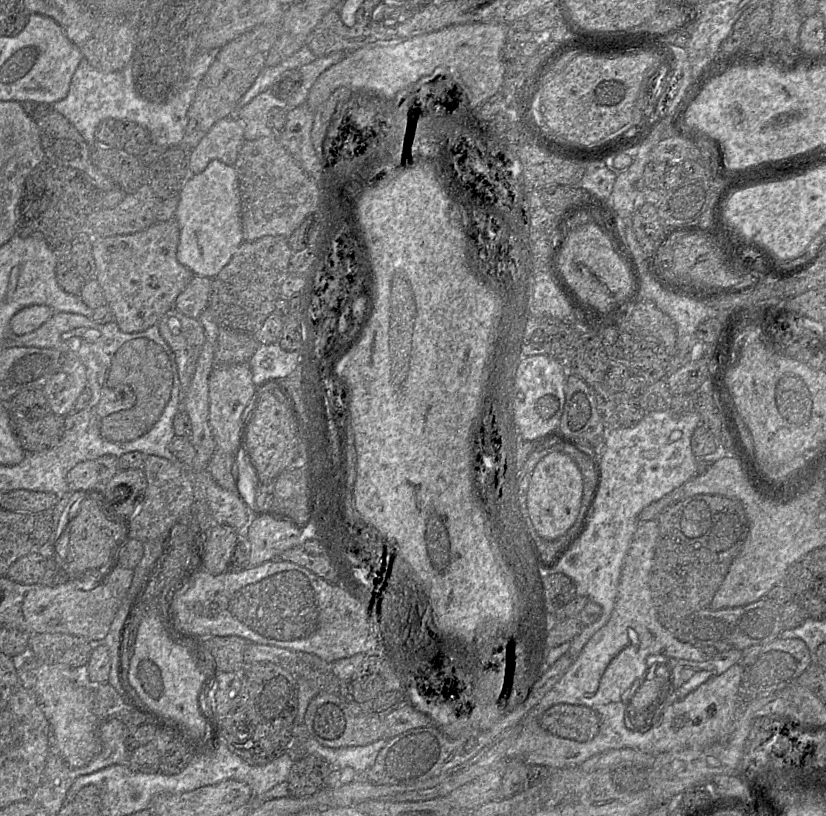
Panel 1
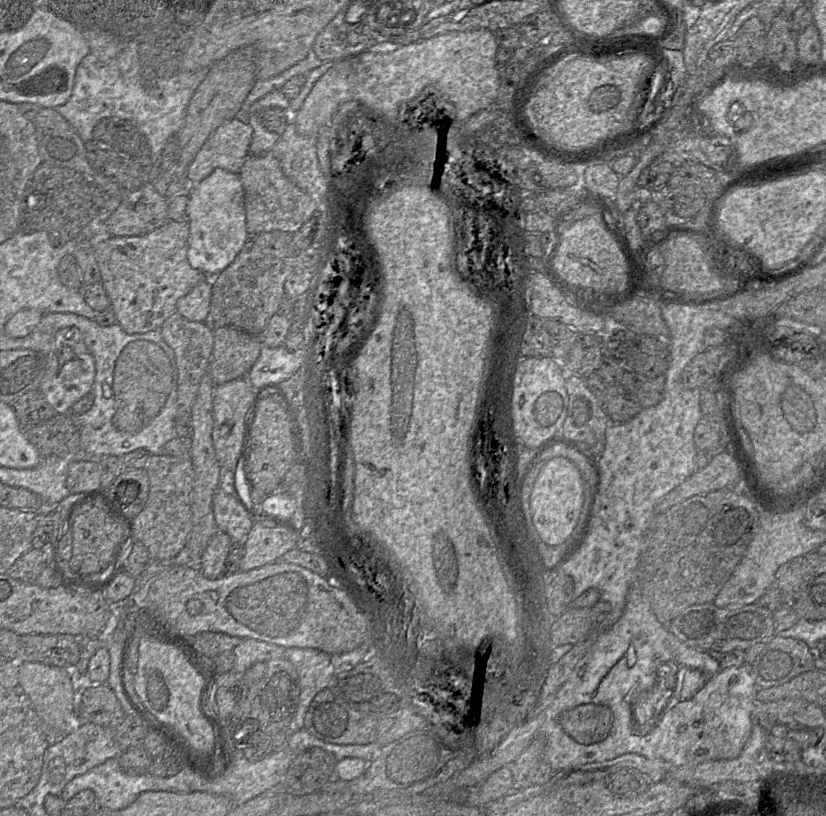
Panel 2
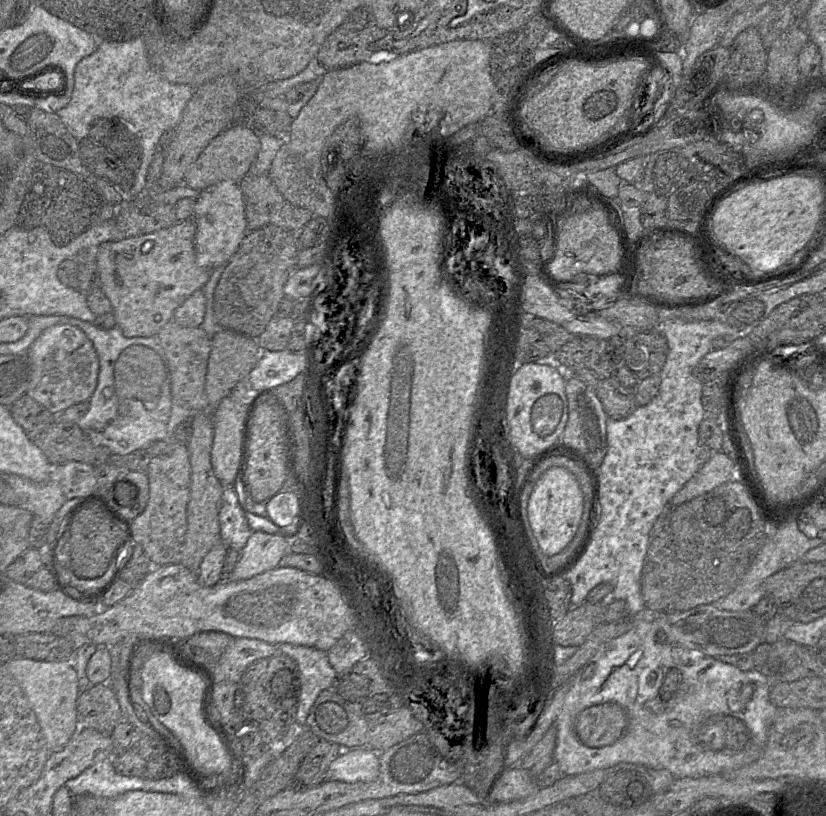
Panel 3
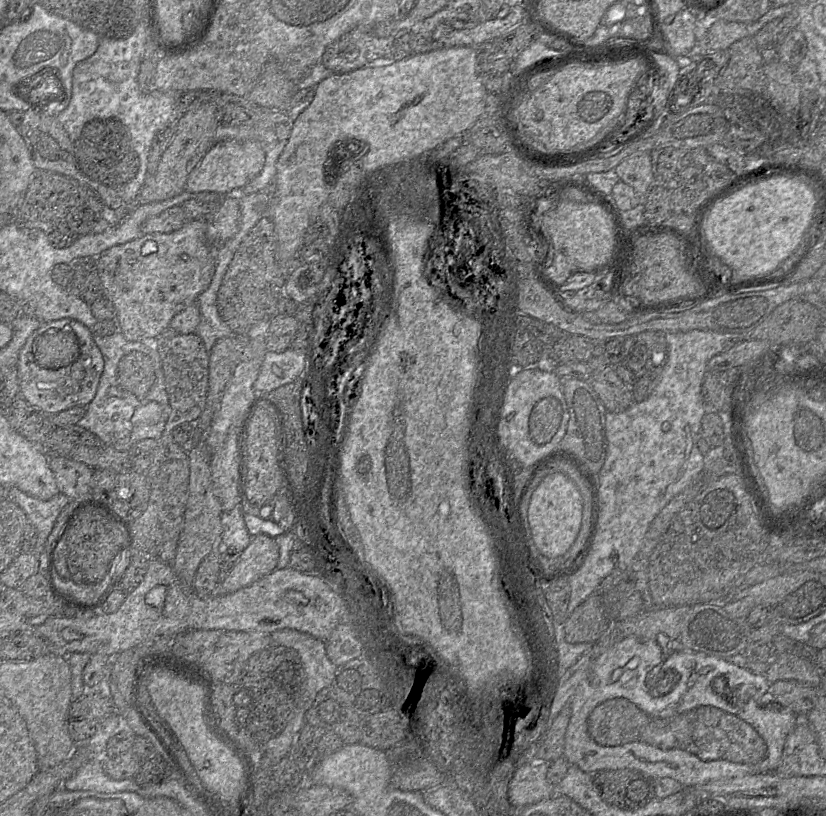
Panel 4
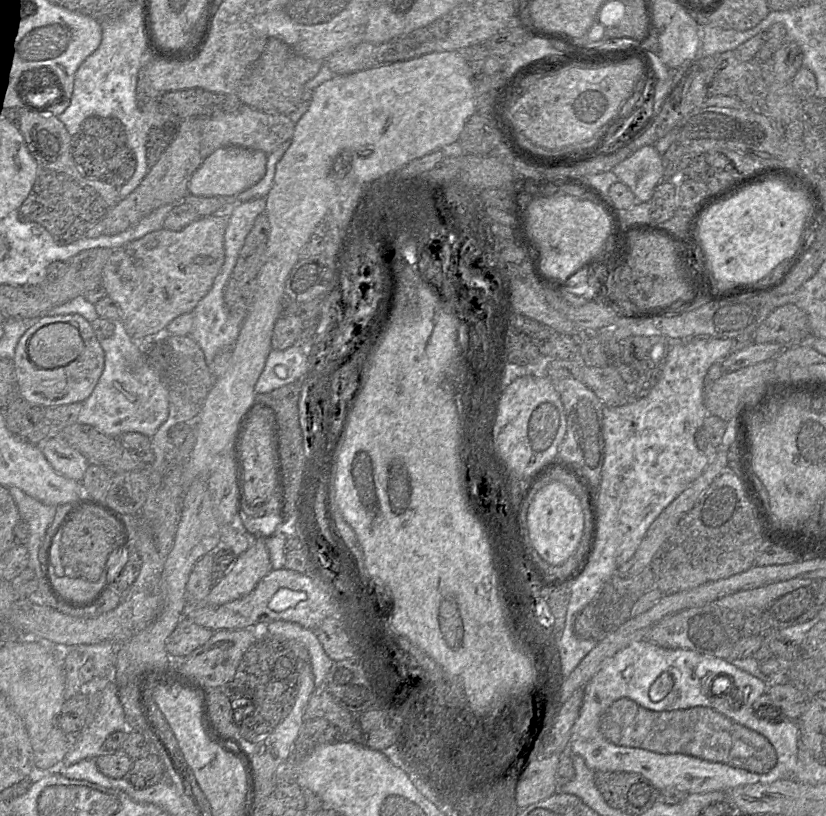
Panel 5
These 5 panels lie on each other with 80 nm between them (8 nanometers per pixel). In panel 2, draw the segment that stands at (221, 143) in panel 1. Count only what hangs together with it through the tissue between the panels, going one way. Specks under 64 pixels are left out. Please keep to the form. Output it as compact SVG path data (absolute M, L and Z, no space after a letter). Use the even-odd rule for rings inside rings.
M236 117L219 126L189 164L189 183L203 181L217 168L239 174L249 155L252 137L251 125Z

